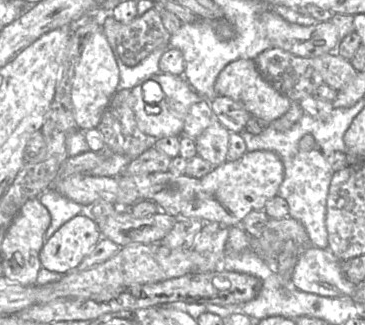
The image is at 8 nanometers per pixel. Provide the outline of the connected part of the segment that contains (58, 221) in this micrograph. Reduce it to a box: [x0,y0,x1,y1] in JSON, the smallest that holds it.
[39,188,86,243]

